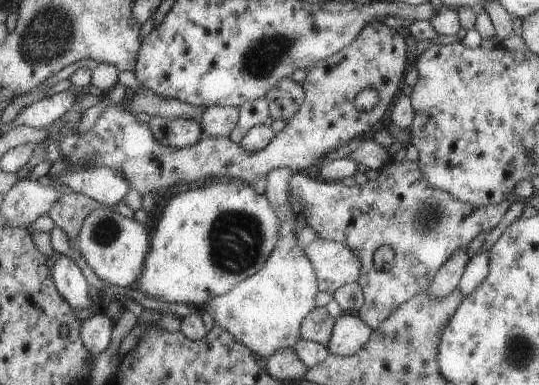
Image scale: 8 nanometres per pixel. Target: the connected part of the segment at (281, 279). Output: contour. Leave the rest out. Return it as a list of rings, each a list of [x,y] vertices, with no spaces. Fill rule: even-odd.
[[[277,168],[266,176],[268,184],[265,195],[281,221],[279,244],[273,249],[267,264],[229,293],[214,297],[205,308],[213,316],[214,326],[233,333],[239,343],[247,345],[262,360],[273,357],[279,349],[295,347],[302,338],[301,327],[305,319],[316,309],[315,299],[320,292],[317,271],[297,239],[302,218],[295,213],[289,201],[289,183],[295,173],[290,168]]]

